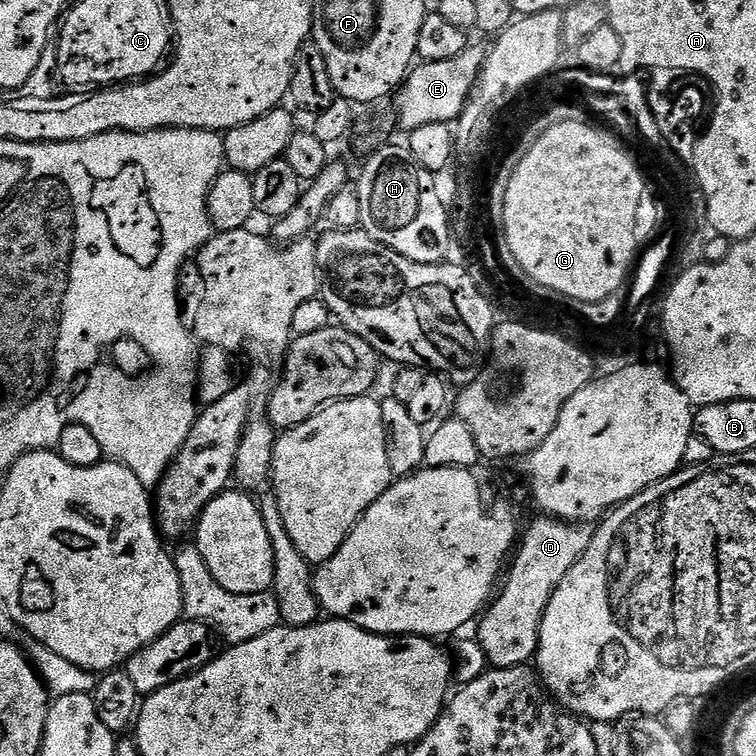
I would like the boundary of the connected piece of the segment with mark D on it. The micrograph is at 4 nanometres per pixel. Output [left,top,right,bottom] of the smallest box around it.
[479,514,593,668]

